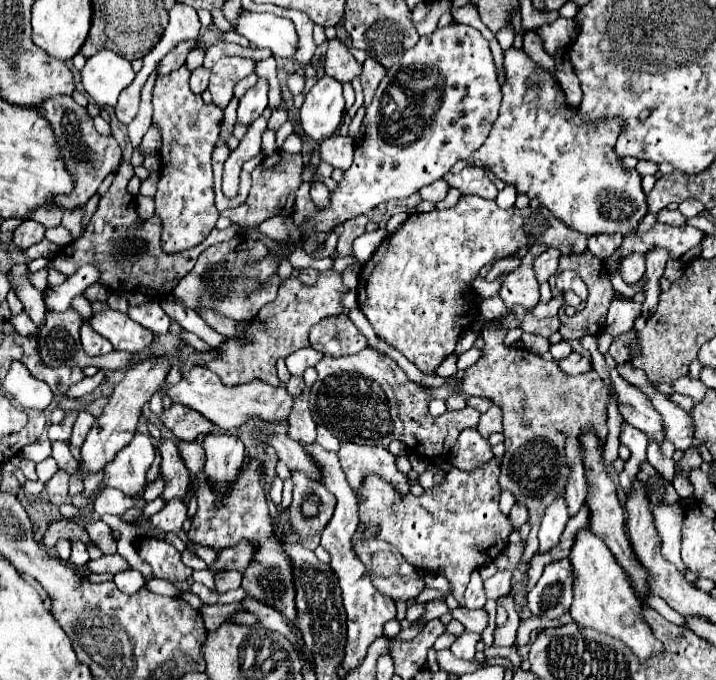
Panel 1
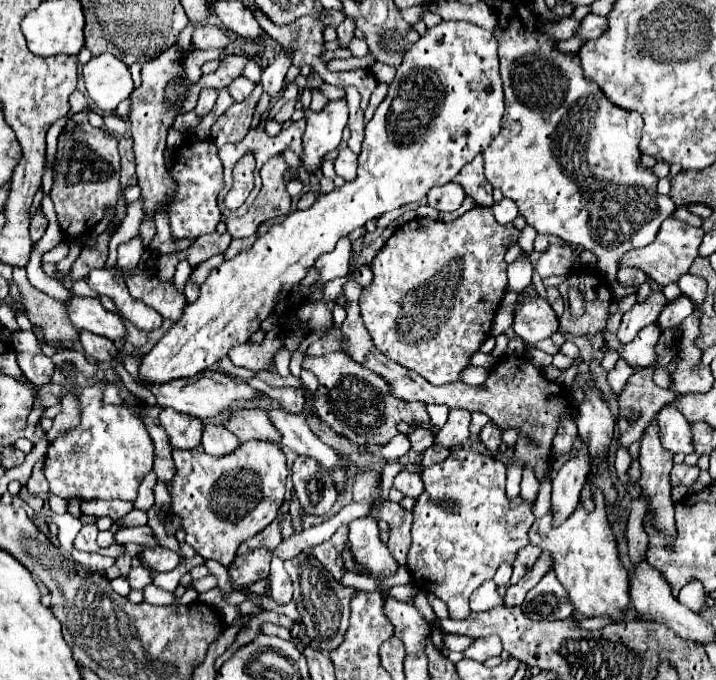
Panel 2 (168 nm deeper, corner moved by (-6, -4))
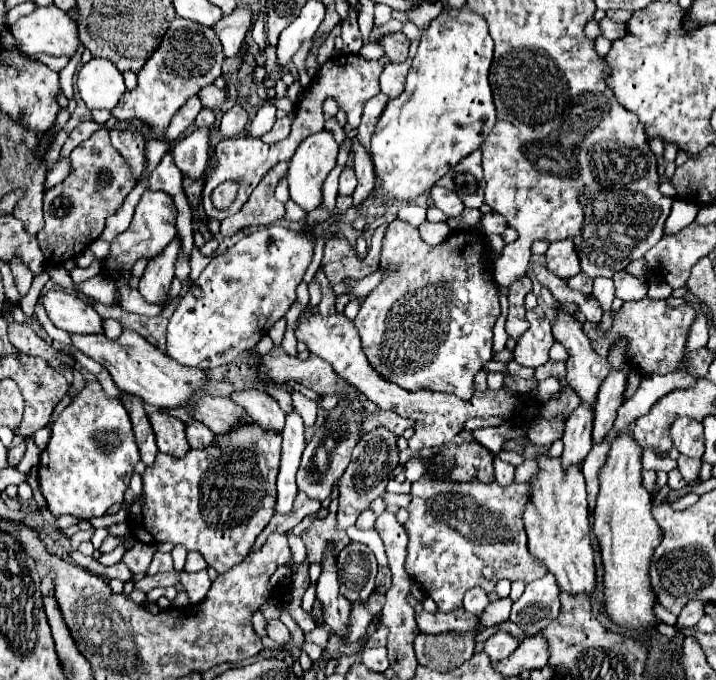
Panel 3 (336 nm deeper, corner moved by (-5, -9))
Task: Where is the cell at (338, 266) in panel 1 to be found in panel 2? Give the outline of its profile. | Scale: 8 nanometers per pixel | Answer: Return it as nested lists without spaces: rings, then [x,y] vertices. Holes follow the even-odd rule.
[[[343,237],[335,249],[323,257],[319,257],[315,261],[315,269],[319,271],[319,281],[321,283],[327,283],[335,279],[335,277],[343,277],[349,273],[349,257],[351,253],[351,241],[347,237]]]

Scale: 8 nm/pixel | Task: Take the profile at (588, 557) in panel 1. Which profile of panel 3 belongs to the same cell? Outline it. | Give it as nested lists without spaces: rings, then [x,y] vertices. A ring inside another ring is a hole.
[[[538,456],[540,472],[532,478],[532,500],[524,510],[524,526],[528,534],[528,550],[530,554],[544,564],[544,568],[556,576],[558,586],[566,594],[586,594],[592,596],[596,592],[596,568],[594,568],[594,548],[590,538],[590,512],[586,500],[586,482],[582,478],[580,468],[572,466],[570,470],[562,470],[560,458]]]

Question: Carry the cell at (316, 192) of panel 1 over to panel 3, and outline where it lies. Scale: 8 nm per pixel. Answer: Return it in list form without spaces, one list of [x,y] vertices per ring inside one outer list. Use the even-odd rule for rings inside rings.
[[[336,166],[336,168],[328,174],[328,178],[326,178],[324,186],[322,186],[324,206],[330,208],[330,210],[336,206],[336,196],[338,196],[338,176],[340,176],[340,172],[342,172],[342,168]]]

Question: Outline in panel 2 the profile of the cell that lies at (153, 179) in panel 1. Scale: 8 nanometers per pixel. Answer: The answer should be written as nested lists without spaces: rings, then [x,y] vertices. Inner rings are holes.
[[[153,219],[145,220],[141,223],[141,227],[139,227],[139,235],[141,235],[143,247],[147,249],[149,243],[151,243],[151,239],[153,239],[153,235],[155,235],[155,222]]]

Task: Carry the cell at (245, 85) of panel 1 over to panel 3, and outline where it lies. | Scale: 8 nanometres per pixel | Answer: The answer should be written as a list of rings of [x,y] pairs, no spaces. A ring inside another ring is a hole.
[[[206,86],[206,90],[200,90],[198,96],[202,98],[204,106],[210,106],[210,108],[216,110],[216,108],[220,108],[226,102],[228,92],[222,90],[222,88],[218,88],[218,86]]]

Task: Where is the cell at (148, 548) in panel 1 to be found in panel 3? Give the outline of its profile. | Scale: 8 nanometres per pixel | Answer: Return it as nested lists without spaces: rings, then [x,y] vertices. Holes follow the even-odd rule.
[[[156,552],[146,574],[160,574],[160,572],[170,572],[170,570],[174,570],[172,556],[166,552]]]

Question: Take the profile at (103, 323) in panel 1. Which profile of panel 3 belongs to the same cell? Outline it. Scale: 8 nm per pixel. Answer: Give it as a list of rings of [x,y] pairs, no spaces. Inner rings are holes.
[[[46,292],[42,298],[48,318],[68,334],[104,334],[100,314],[76,294]]]

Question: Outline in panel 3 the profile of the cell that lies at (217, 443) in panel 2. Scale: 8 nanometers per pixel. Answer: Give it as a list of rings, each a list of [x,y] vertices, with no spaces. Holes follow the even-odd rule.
[[[194,422],[194,424],[188,424],[186,426],[186,438],[188,438],[188,444],[190,448],[210,448],[214,444],[214,438],[216,434],[204,426],[202,422]]]

